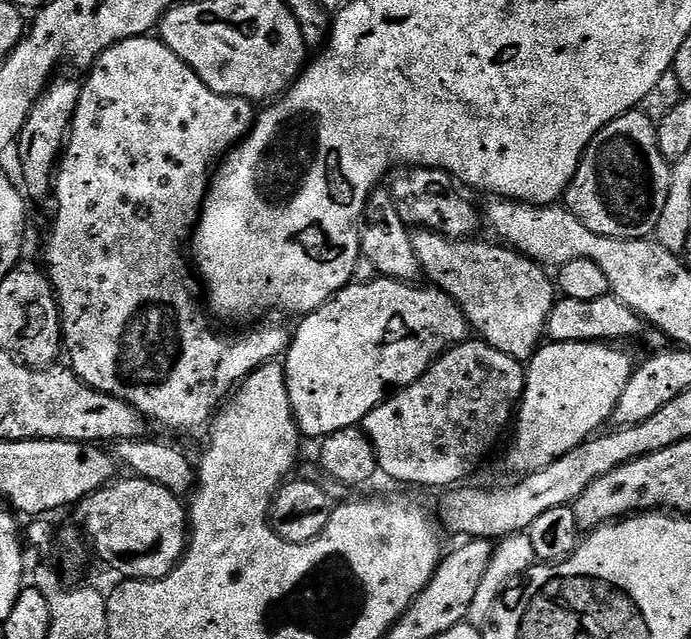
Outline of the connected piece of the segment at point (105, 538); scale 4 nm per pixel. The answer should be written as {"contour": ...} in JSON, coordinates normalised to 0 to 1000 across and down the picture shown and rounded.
{"contour":[[[184,748],[185,751],[164,750],[152,764],[132,770],[109,790],[107,801],[116,815],[114,825],[129,847],[139,850],[139,870],[151,883],[158,883],[174,905],[191,911],[205,908],[237,908],[240,898],[253,892],[258,878],[266,872],[272,854],[272,804],[269,789],[259,776],[253,776],[240,761],[229,761],[216,751]]]}

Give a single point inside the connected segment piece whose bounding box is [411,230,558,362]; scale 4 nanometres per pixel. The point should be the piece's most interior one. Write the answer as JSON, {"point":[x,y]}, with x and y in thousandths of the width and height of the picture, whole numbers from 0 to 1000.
{"point":[732,465]}

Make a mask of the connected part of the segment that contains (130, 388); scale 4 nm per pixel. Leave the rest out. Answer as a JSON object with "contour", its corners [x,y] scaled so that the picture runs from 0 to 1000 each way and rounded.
{"contour":[[[219,55],[175,63],[139,92],[126,119],[127,127],[123,124],[116,139],[116,158],[104,186],[104,205],[98,210],[93,241],[81,266],[78,283],[81,340],[75,344],[69,377],[64,382],[62,412],[67,415],[75,452],[81,457],[81,473],[87,479],[90,545],[96,557],[98,551],[97,568],[104,584],[122,601],[129,601],[139,613],[164,620],[194,635],[194,642],[200,642],[210,659],[220,662],[221,657],[223,662],[233,664],[237,670],[250,670],[255,676],[272,676],[276,670],[292,668],[295,662],[297,668],[308,656],[310,646],[320,637],[326,621],[349,595],[355,595],[381,570],[404,565],[417,549],[420,537],[418,515],[411,515],[405,507],[382,507],[378,513],[365,513],[355,526],[317,526],[310,515],[301,513],[300,498],[289,490],[288,473],[278,465],[278,457],[272,452],[275,407],[274,402],[272,407],[266,402],[266,380],[271,376],[274,380],[284,346],[292,336],[310,252],[334,238],[366,197],[366,158],[352,156],[343,150],[310,147],[310,141],[304,141],[304,135],[298,135],[298,128],[292,128],[292,122],[287,122],[287,116],[281,116],[281,110],[269,103],[269,97],[263,97],[258,85],[252,85],[252,78],[246,78],[234,64]]]}

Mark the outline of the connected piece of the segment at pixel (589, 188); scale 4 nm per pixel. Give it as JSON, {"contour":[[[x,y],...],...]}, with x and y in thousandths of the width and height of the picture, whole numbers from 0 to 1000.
{"contour":[[[929,174],[902,175],[881,191],[851,225],[834,271],[822,286],[819,324],[849,357],[860,360],[860,366],[896,376],[929,376],[948,365],[954,335],[958,332],[959,318],[964,316],[971,269],[968,252],[955,239],[949,197],[951,189],[935,185]]]}

